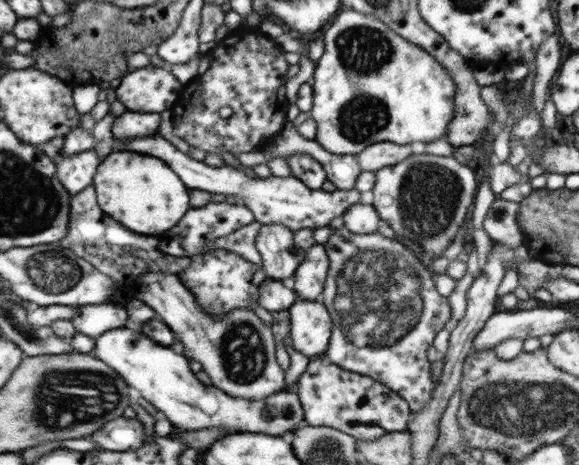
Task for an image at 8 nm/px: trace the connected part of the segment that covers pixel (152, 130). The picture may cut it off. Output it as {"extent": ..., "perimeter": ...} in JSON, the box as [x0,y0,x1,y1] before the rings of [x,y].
{"extent":[111,110,160,141],"perimeter":[[[126,110],[120,116],[115,117],[111,129],[117,141],[157,135],[160,129],[160,114]]]}

